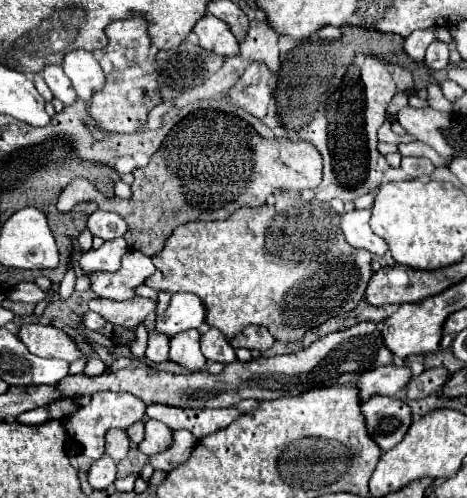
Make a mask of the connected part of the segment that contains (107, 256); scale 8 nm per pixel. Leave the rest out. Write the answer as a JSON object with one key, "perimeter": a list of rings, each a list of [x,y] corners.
{"perimeter":[[[124,238],[108,240],[102,248],[86,252],[80,256],[80,268],[84,270],[82,276],[78,276],[75,282],[75,290],[88,290],[90,288],[90,276],[98,270],[104,272],[116,272],[120,268],[120,258],[128,252],[128,244]]]}

